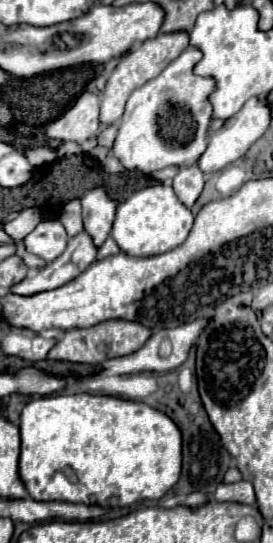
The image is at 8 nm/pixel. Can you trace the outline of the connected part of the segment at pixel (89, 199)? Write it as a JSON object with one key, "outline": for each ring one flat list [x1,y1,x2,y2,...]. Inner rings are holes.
{"outline":[[102,187,88,191,80,203,82,203,84,231,90,235,94,247,100,247,106,241,106,237,110,235,116,203,106,195,106,191]]}

